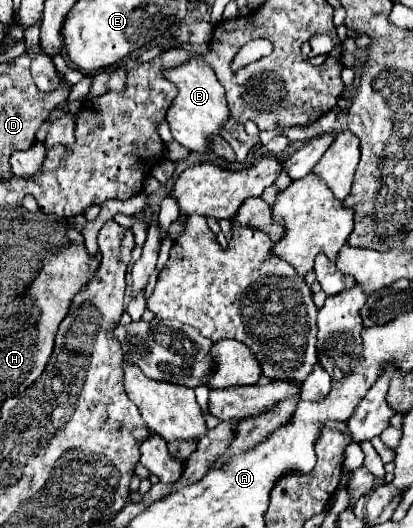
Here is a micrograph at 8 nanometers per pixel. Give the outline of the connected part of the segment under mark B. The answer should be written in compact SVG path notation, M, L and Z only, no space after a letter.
M191 59L175 69L165 71L165 77L177 85L179 93L167 111L167 123L171 127L173 139L185 145L191 153L205 157L211 153L213 137L217 137L223 125L229 121L229 109L225 99L225 89L219 83L213 67L203 65L203 59Z

